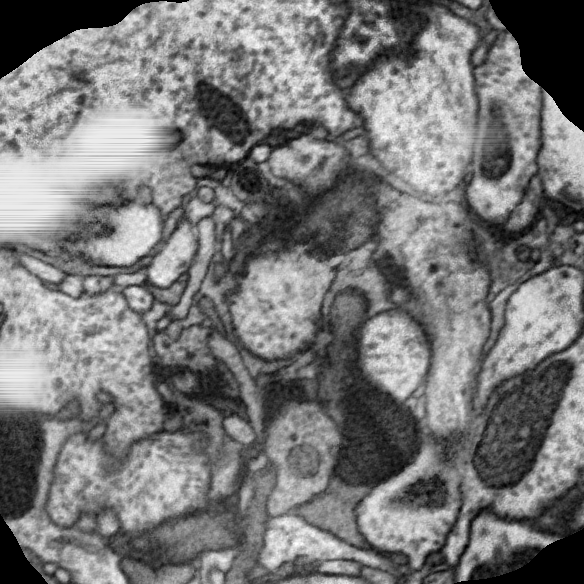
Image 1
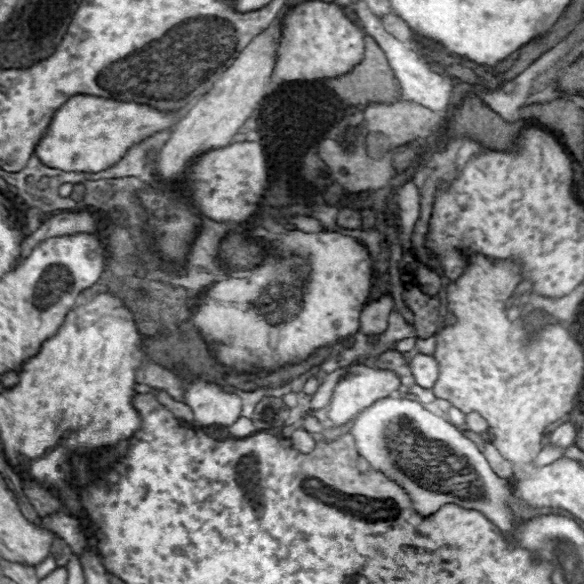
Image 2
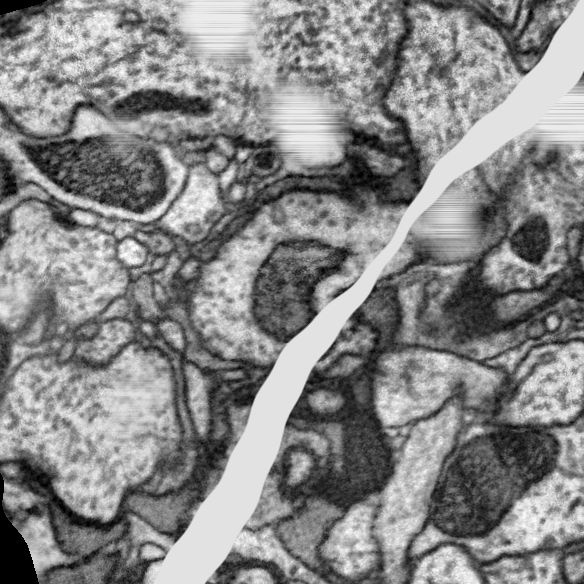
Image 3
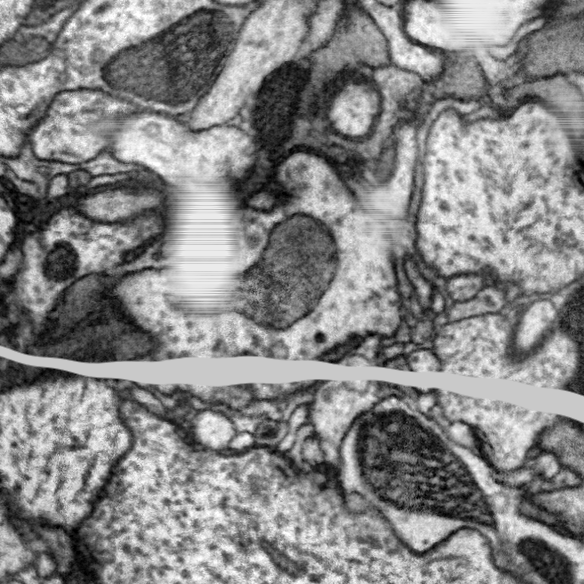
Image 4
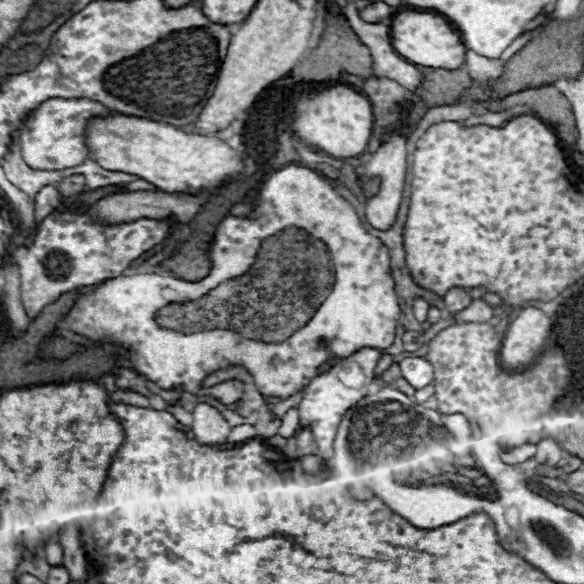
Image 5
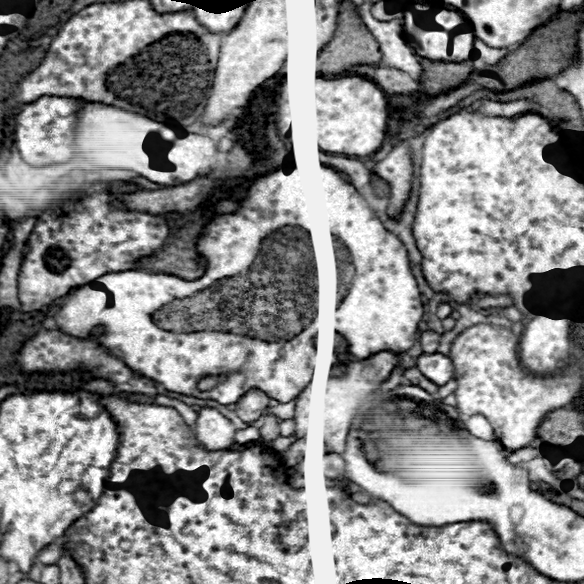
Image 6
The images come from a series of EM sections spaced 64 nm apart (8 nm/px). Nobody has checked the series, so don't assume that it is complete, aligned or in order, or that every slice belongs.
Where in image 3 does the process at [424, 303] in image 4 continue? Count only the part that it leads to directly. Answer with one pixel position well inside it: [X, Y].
[173, 334]

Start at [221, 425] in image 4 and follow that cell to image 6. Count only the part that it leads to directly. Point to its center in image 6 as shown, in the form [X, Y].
[213, 431]

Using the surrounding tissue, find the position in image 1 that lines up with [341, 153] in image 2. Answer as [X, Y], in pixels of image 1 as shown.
[328, 435]

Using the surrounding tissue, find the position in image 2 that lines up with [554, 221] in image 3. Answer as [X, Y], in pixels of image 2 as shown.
[29, 288]

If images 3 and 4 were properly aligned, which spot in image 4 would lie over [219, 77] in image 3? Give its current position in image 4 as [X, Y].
[286, 525]

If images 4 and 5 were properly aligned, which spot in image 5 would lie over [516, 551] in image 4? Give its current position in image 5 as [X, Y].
[525, 530]

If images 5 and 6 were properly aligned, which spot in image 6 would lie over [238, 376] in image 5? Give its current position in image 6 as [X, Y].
[242, 375]

